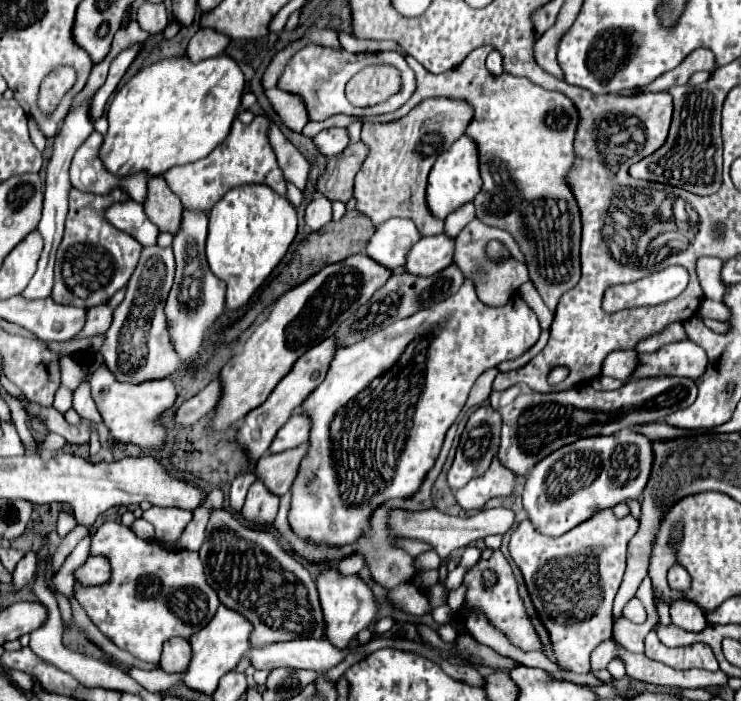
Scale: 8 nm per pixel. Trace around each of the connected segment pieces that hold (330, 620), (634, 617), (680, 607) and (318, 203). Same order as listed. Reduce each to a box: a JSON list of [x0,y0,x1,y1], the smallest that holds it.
[[317,569,377,649],[623,597,645,623],[671,601,707,633],[305,195,331,231]]

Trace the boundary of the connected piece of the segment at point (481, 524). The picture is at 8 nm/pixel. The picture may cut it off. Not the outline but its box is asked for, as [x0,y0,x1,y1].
[391,509,513,561]

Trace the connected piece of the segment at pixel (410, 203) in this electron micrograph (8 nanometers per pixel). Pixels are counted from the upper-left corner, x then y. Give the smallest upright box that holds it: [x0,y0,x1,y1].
[353,97,473,237]

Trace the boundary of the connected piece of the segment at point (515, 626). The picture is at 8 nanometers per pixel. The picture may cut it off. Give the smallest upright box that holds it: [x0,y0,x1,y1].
[461,549,541,651]

